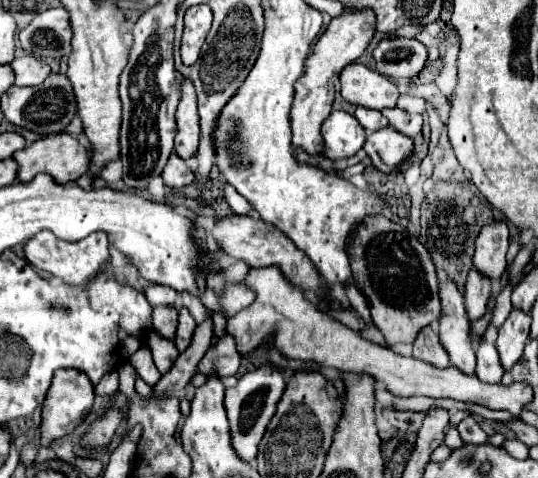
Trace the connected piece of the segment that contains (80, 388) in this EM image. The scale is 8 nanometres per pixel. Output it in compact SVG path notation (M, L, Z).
M58 369L54 373L54 383L50 385L50 391L44 399L42 405L42 437L40 443L42 445L50 445L52 441L68 435L74 431L74 427L78 427L84 419L84 415L90 411L94 403L94 385L90 385L90 379L86 379L86 375L82 375L82 371L66 371L66 369Z

